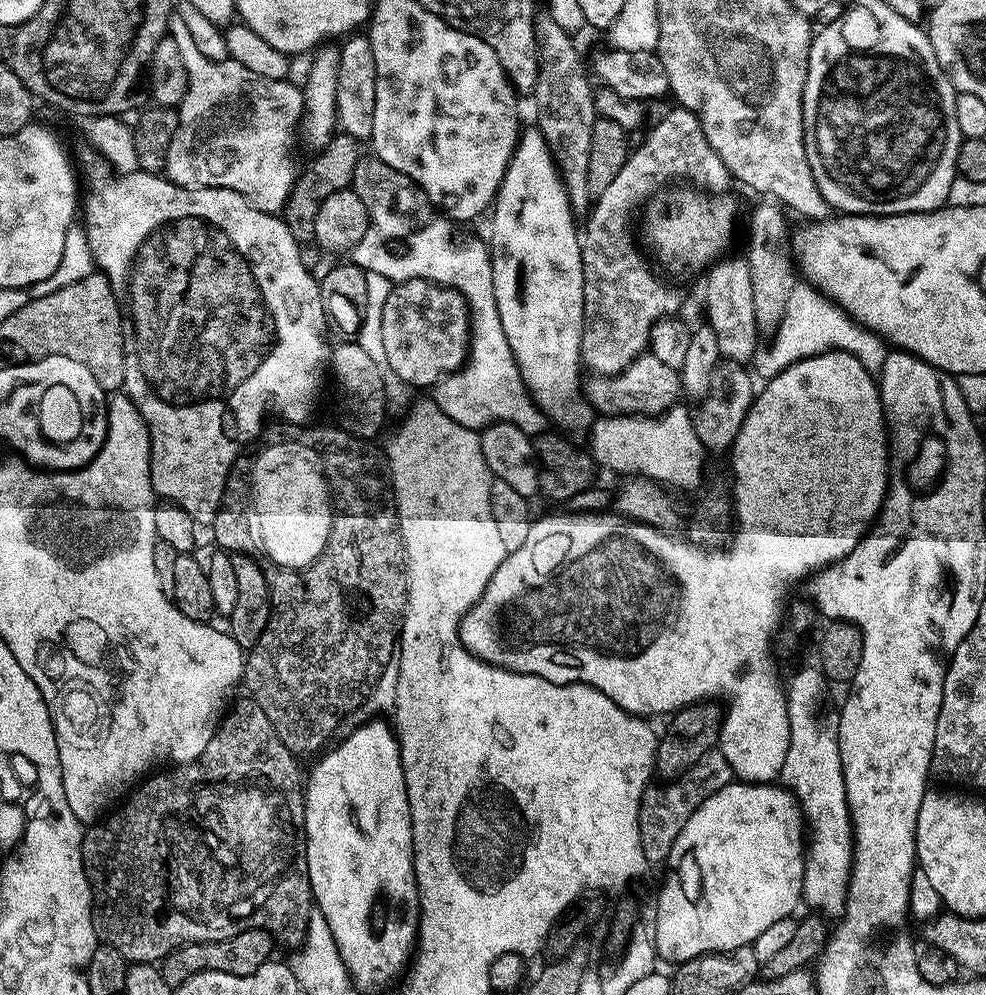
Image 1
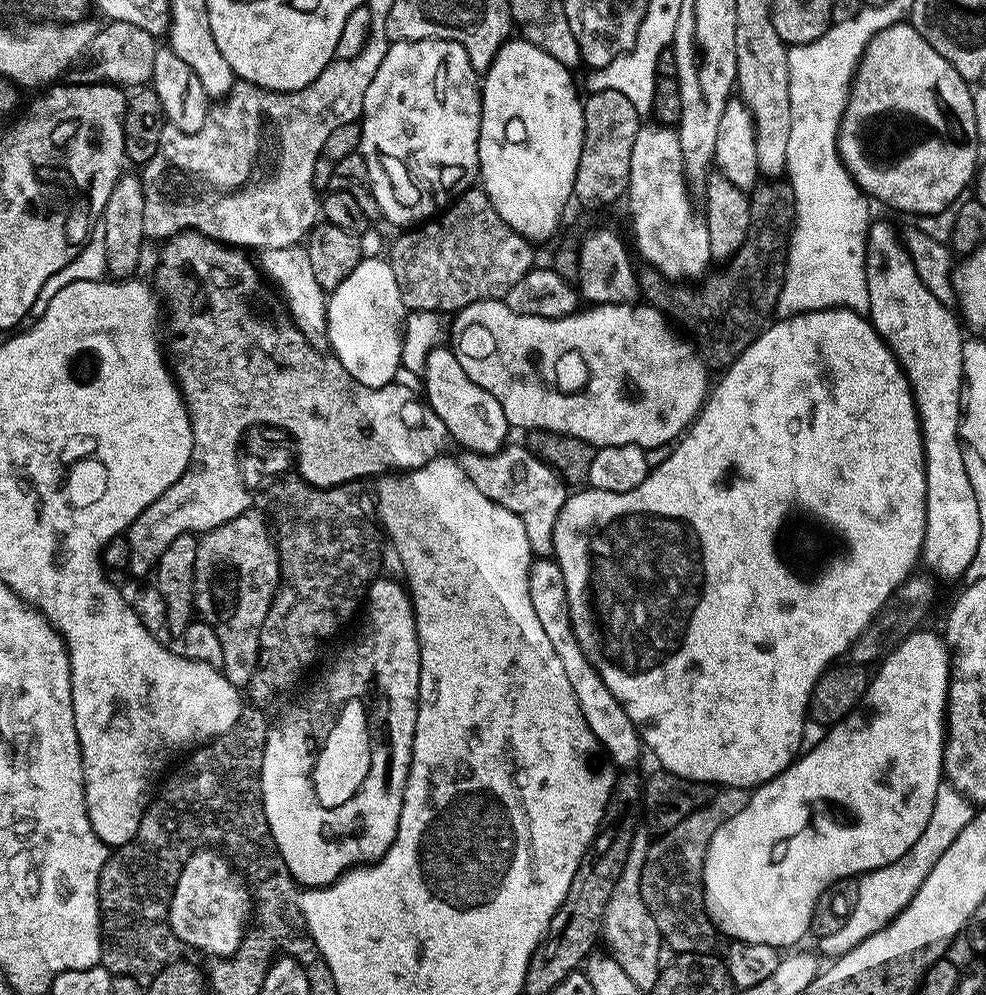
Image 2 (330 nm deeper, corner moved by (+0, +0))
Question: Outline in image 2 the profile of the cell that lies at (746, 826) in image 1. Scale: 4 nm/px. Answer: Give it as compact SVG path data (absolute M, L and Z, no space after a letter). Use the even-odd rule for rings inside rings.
M917 630L911 636L905 637L883 657L884 665L871 677L866 699L859 705L858 710L849 712L839 724L831 725L824 740L818 742L809 753L793 760L785 772L779 772L773 780L767 780L765 784L759 785L749 795L746 807L739 814L734 814L730 822L722 822L722 826L714 830L714 838L710 838L710 846L704 859L704 910L721 937L728 936L729 941L762 942L762 946L770 946L777 950L794 947L804 935L809 935L814 906L822 890L826 890L834 882L859 878L866 872L902 858L926 829L926 824L930 821L931 808L934 806L935 794L944 775L950 649L943 635L936 633L935 636L932 632L924 631Z

